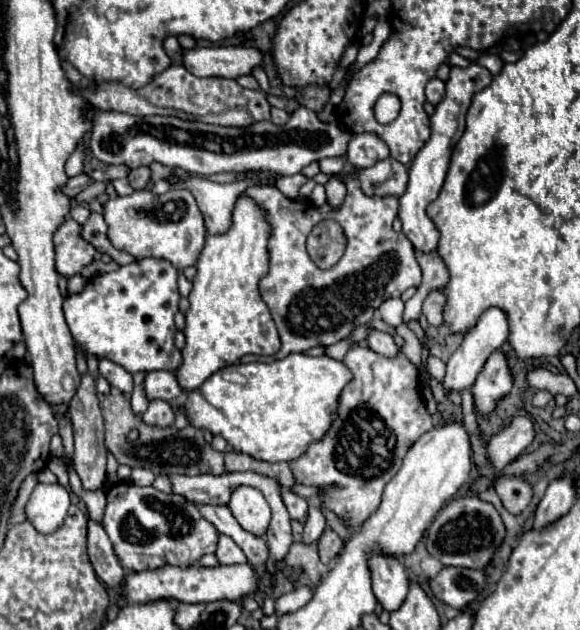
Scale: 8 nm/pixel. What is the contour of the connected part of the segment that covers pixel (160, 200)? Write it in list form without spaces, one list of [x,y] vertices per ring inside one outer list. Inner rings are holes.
[[[136,190],[130,196],[116,196],[104,204],[104,220],[108,224],[108,238],[118,250],[126,250],[136,260],[166,260],[176,270],[194,266],[206,240],[206,226],[190,190],[168,190],[166,194]]]

